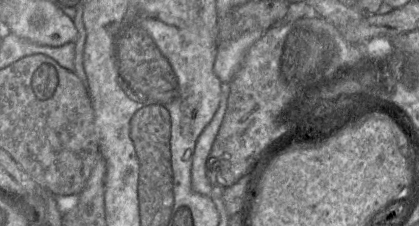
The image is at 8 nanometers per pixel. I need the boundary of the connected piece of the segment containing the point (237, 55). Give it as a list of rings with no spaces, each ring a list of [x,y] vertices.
[[[267,30],[245,32],[238,38],[218,44],[213,71],[221,83],[230,83],[240,67],[248,49],[259,40]]]

